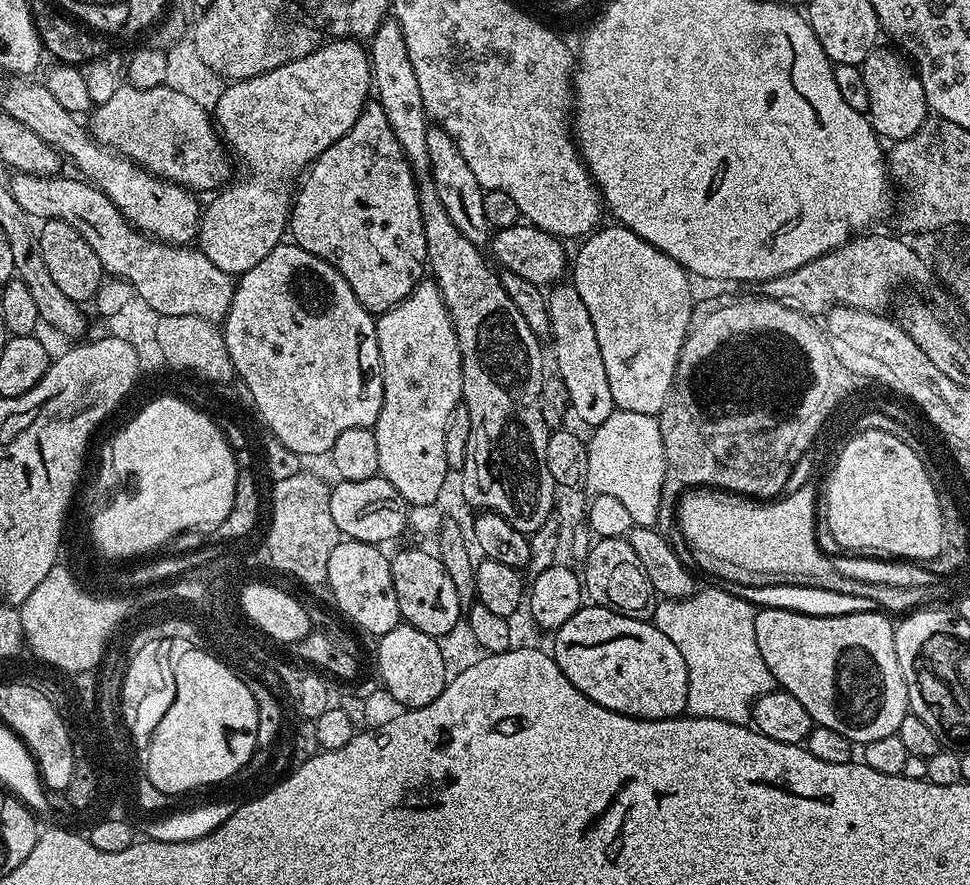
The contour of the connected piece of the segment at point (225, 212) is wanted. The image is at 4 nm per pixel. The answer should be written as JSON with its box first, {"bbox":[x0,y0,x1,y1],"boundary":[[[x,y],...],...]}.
{"bbox":[198,38,374,278],"boundary":[[[332,38],[327,42],[329,44],[324,44],[321,48],[320,45],[313,47],[312,51],[301,56],[299,60],[287,60],[285,64],[270,70],[266,74],[258,74],[254,78],[229,83],[218,100],[214,111],[214,123],[225,145],[230,149],[231,155],[238,161],[239,167],[240,164],[244,167],[244,173],[241,176],[239,173],[231,183],[219,189],[214,198],[212,198],[216,200],[206,204],[200,217],[198,247],[200,251],[206,254],[206,258],[210,258],[210,262],[214,262],[214,266],[218,266],[218,270],[228,272],[233,278],[238,278],[246,270],[250,270],[250,266],[258,266],[258,262],[262,262],[262,258],[266,258],[266,254],[270,254],[270,250],[277,248],[285,239],[290,228],[290,213],[294,199],[294,188],[288,185],[288,179],[296,175],[299,177],[311,165],[313,160],[318,159],[330,146],[334,146],[334,142],[338,142],[338,138],[342,138],[347,134],[354,126],[354,122],[358,122],[358,118],[364,113],[365,104],[369,103],[370,93],[373,91],[374,85],[372,82],[372,62],[367,47],[359,40],[347,38]]]}

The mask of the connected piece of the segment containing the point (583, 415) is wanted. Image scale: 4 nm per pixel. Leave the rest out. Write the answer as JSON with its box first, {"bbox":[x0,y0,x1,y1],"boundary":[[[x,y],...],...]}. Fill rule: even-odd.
{"bbox":[548,282,614,426],"boundary":[[[571,282],[557,283],[551,292],[548,300],[548,313],[552,327],[550,347],[554,350],[555,357],[558,360],[557,373],[561,376],[562,382],[565,383],[566,393],[569,395],[568,407],[571,415],[576,415],[582,423],[589,424],[589,426],[606,422],[606,418],[610,418],[610,414],[614,411],[614,405],[610,394],[610,378],[606,378],[606,366],[602,363],[602,350],[598,350],[598,338],[594,334],[594,322],[587,318],[576,320],[578,301],[576,299],[576,287]]]}

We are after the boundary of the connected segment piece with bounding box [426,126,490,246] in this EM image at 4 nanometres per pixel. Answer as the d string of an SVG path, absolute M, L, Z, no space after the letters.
M430 126L426 130L426 154L430 154L430 170L438 202L442 202L446 214L450 214L450 222L454 222L454 226L458 226L458 230L462 230L462 234L470 238L470 242L478 246L487 245L490 240L490 225L484 205L486 189L480 185L478 178L474 178L474 170L470 170L466 158L462 158L454 138L450 138L444 128Z

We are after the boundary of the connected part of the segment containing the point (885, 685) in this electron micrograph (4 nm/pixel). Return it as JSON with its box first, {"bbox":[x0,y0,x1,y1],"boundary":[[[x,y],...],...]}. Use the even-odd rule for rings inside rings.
{"bbox":[754,608,909,746],"boundary":[[[761,608],[754,618],[754,638],[758,638],[758,651],[770,666],[770,674],[774,674],[777,685],[783,691],[794,694],[802,706],[806,706],[806,714],[810,714],[813,725],[838,730],[853,745],[863,746],[874,742],[878,738],[896,735],[898,726],[902,726],[902,718],[909,715],[908,691],[906,690],[906,678],[902,678],[902,666],[898,666],[898,654],[896,653],[896,629],[893,621],[883,611],[867,612],[866,614],[846,614],[845,616],[811,616],[810,614],[798,614],[790,610],[774,610],[773,608]]]}

